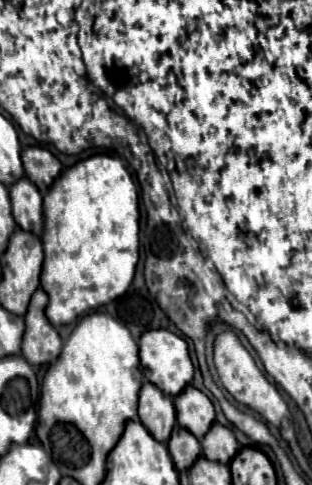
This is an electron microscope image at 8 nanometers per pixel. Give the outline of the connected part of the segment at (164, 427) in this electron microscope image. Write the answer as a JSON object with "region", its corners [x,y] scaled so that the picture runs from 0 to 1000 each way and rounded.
{"region":[[[465,788],[446,808],[446,862],[490,903],[535,911],[567,866],[554,821],[503,804],[484,788]]]}

